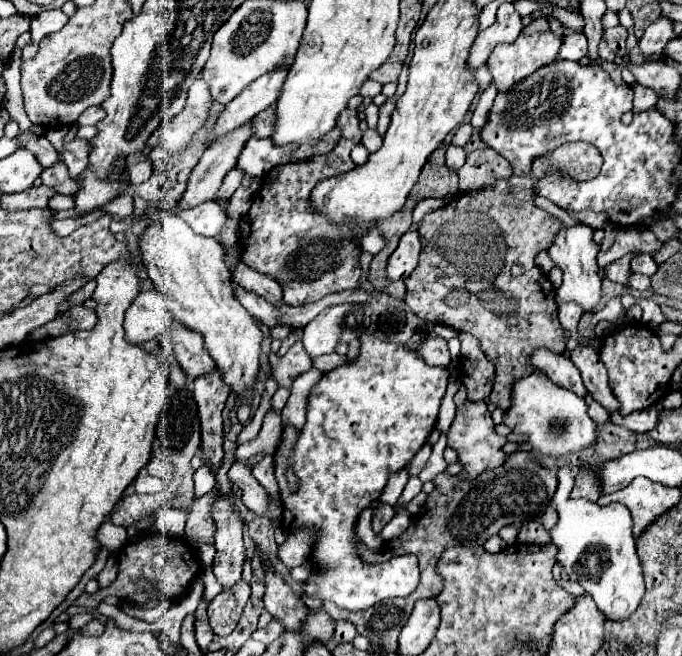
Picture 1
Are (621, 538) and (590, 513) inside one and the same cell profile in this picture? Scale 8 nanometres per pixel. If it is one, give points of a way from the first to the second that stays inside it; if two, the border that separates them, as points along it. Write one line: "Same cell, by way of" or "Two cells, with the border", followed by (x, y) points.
Same cell, by way of (606, 526)

